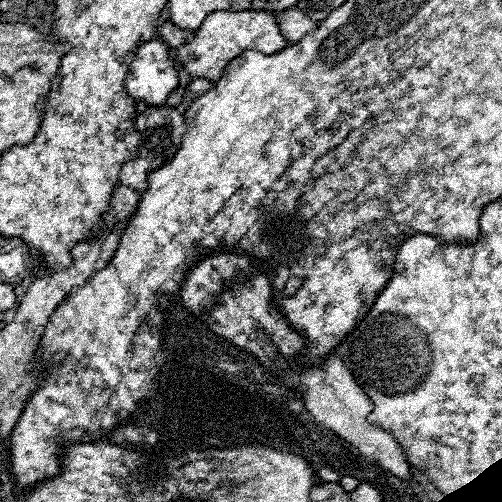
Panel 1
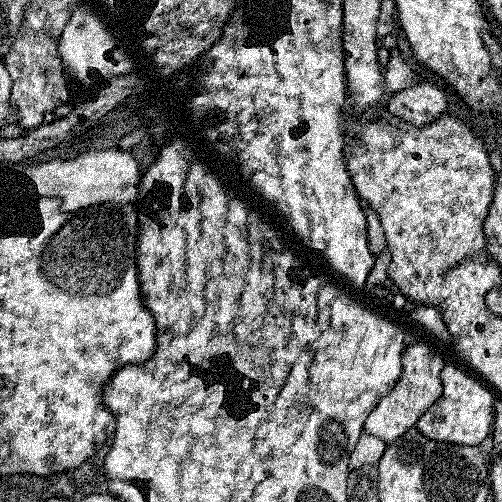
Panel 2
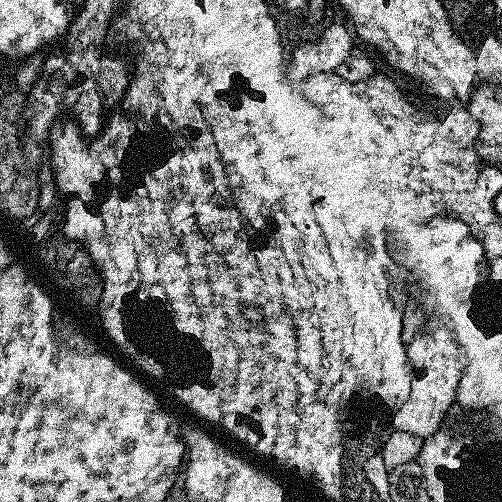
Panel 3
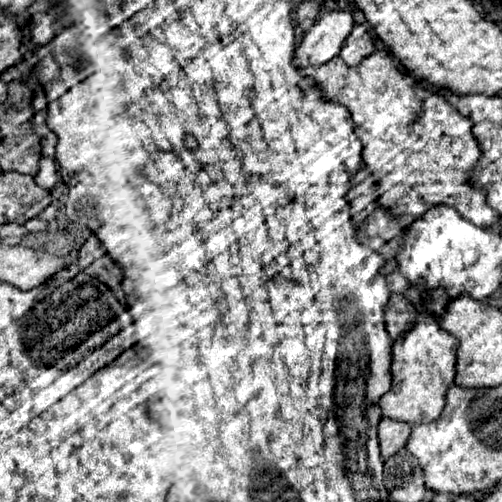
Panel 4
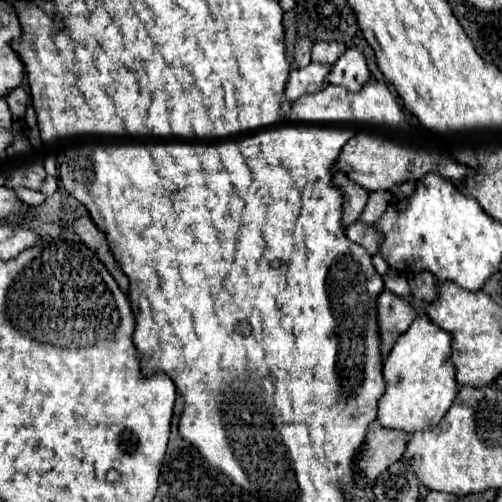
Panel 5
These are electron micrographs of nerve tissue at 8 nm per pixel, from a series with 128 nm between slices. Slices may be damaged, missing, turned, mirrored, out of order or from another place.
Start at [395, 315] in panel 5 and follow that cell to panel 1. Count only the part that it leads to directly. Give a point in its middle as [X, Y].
[194, 89]

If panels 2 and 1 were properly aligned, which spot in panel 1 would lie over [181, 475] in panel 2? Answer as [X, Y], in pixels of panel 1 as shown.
[459, 123]

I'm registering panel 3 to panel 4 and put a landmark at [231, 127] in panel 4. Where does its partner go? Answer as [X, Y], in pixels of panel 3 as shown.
[217, 175]

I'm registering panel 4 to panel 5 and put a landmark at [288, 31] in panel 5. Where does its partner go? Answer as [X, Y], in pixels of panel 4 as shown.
[284, 10]

